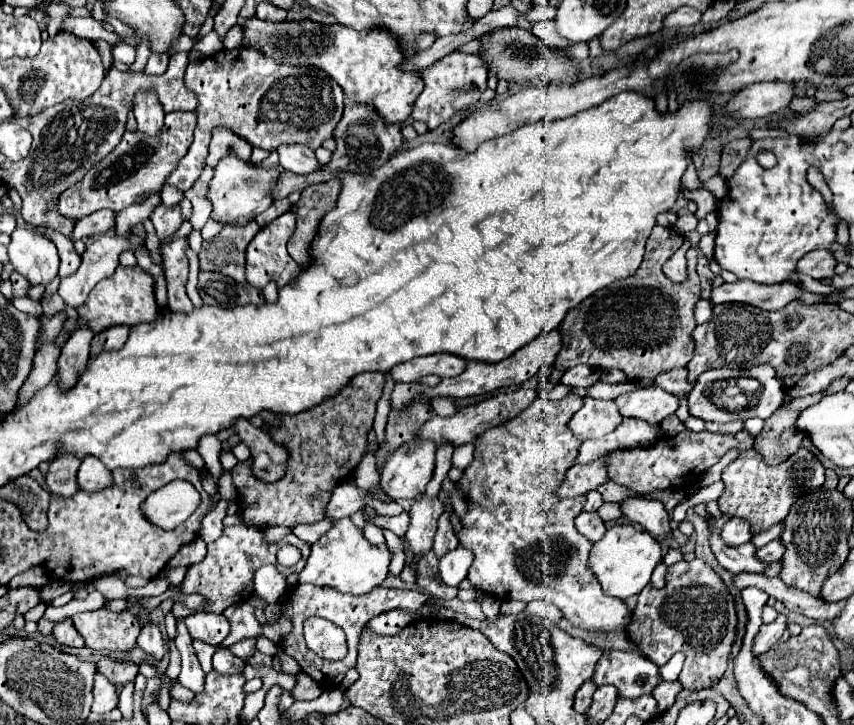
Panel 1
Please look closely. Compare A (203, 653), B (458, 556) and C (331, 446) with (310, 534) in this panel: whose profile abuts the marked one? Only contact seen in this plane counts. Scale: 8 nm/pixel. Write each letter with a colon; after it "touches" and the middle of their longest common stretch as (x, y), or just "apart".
A: apart
B: apart
C: touches (307, 523)

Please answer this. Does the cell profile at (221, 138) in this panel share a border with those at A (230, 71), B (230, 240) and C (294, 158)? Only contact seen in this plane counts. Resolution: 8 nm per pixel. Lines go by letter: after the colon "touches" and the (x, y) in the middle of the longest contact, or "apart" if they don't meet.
A: touches (231, 132)
B: apart
C: apart

